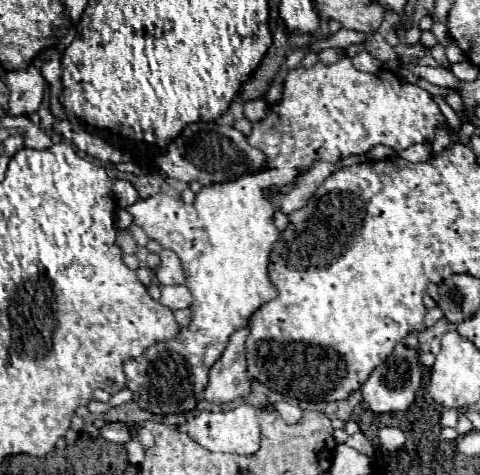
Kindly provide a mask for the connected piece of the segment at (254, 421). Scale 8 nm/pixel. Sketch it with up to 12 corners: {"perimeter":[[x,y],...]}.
{"perimeter":[[256,407],[200,411],[178,425],[208,451],[260,447]]}

